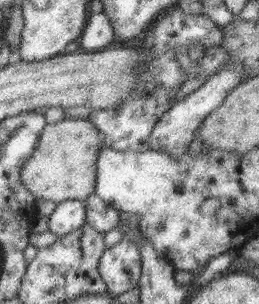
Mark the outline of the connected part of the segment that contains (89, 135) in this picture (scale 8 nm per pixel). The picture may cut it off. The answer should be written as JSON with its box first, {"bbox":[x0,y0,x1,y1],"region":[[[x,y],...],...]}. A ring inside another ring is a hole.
{"bbox":[19,118,103,204],"region":[[[63,118],[53,124],[45,124],[37,145],[27,161],[19,169],[19,180],[35,199],[57,204],[65,200],[83,200],[94,193],[95,163],[103,142],[101,133],[87,120]]]}

